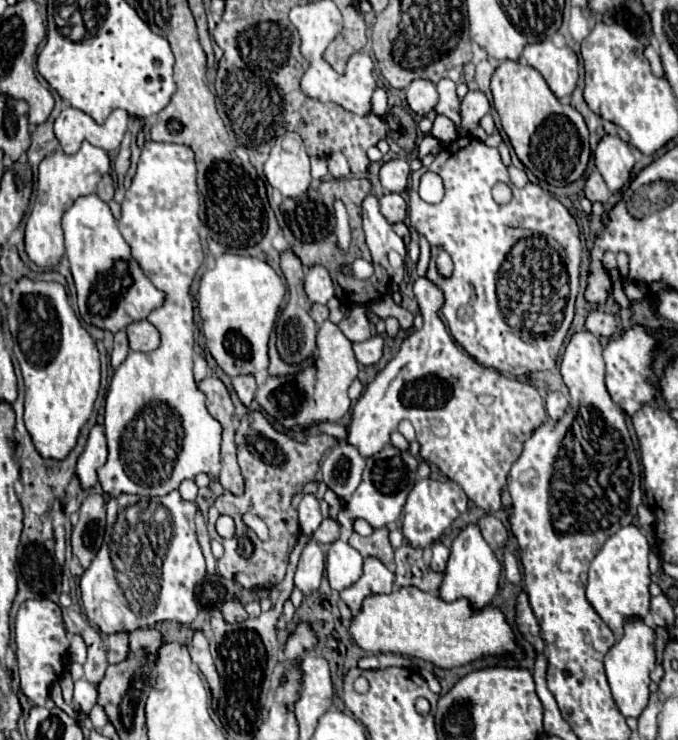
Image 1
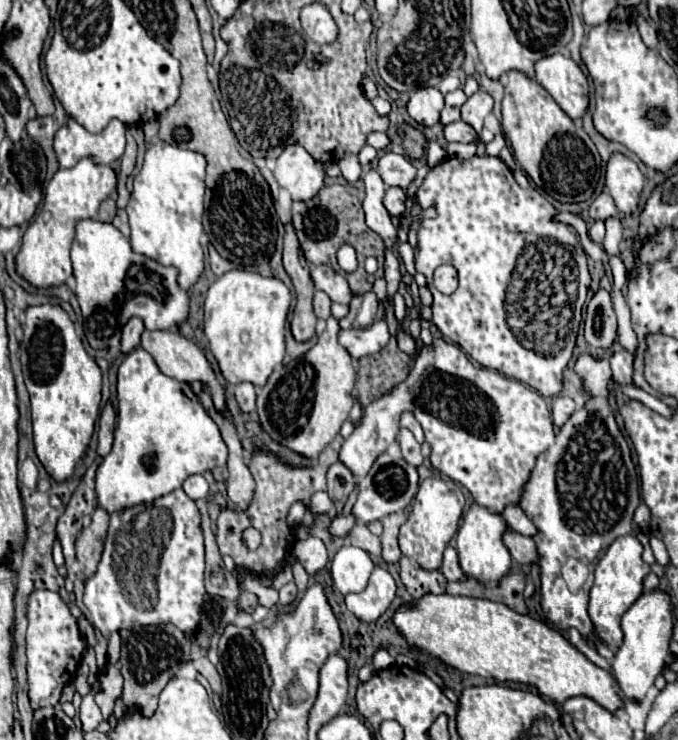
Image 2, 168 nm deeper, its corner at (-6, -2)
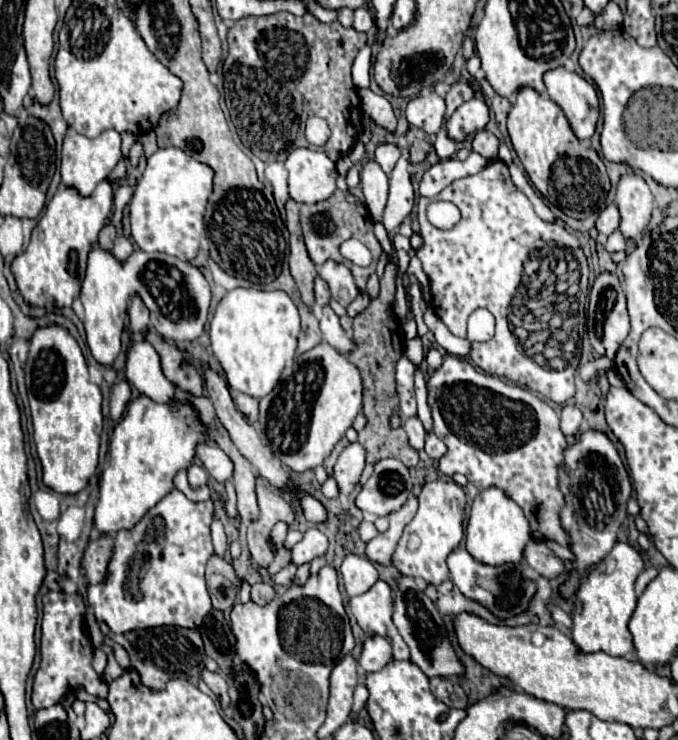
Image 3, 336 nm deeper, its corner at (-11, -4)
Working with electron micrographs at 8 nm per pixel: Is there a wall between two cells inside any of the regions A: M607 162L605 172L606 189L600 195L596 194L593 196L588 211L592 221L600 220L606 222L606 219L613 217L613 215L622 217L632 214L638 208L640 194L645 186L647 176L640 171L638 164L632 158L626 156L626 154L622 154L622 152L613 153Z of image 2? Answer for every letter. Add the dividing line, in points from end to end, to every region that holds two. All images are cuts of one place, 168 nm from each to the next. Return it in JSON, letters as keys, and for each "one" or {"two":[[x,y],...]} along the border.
{"A":{"two":[[606,189],[614,202],[620,214]]}}

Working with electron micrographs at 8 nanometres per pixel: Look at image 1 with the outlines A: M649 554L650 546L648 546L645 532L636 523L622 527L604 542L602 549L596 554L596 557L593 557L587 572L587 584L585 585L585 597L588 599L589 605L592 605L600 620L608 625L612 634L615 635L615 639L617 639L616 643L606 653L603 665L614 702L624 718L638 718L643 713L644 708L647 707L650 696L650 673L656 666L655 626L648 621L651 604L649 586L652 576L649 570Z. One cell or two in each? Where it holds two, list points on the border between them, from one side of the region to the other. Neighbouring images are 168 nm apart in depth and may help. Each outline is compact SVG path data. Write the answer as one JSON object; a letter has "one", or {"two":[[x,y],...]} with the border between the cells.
{"A":{"two":[[647,619],[638,615],[628,615],[623,622],[623,630],[619,640]]}}

